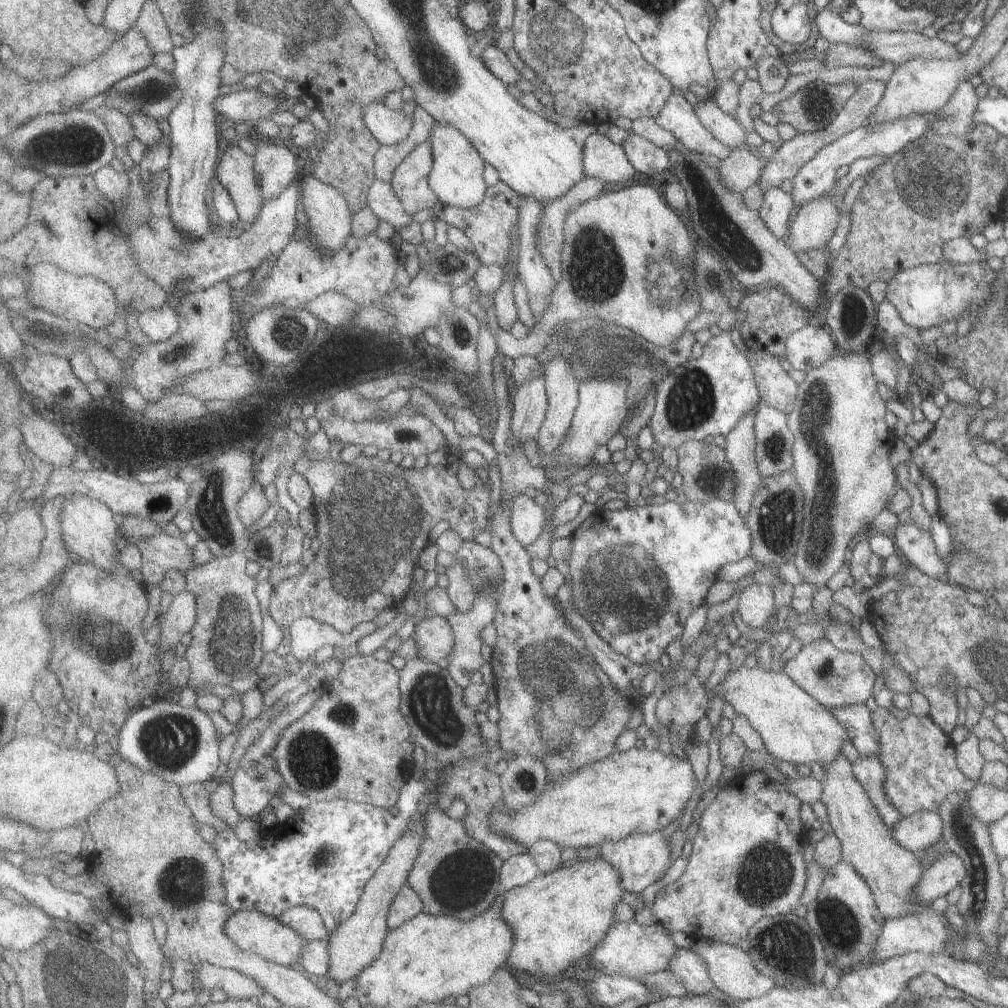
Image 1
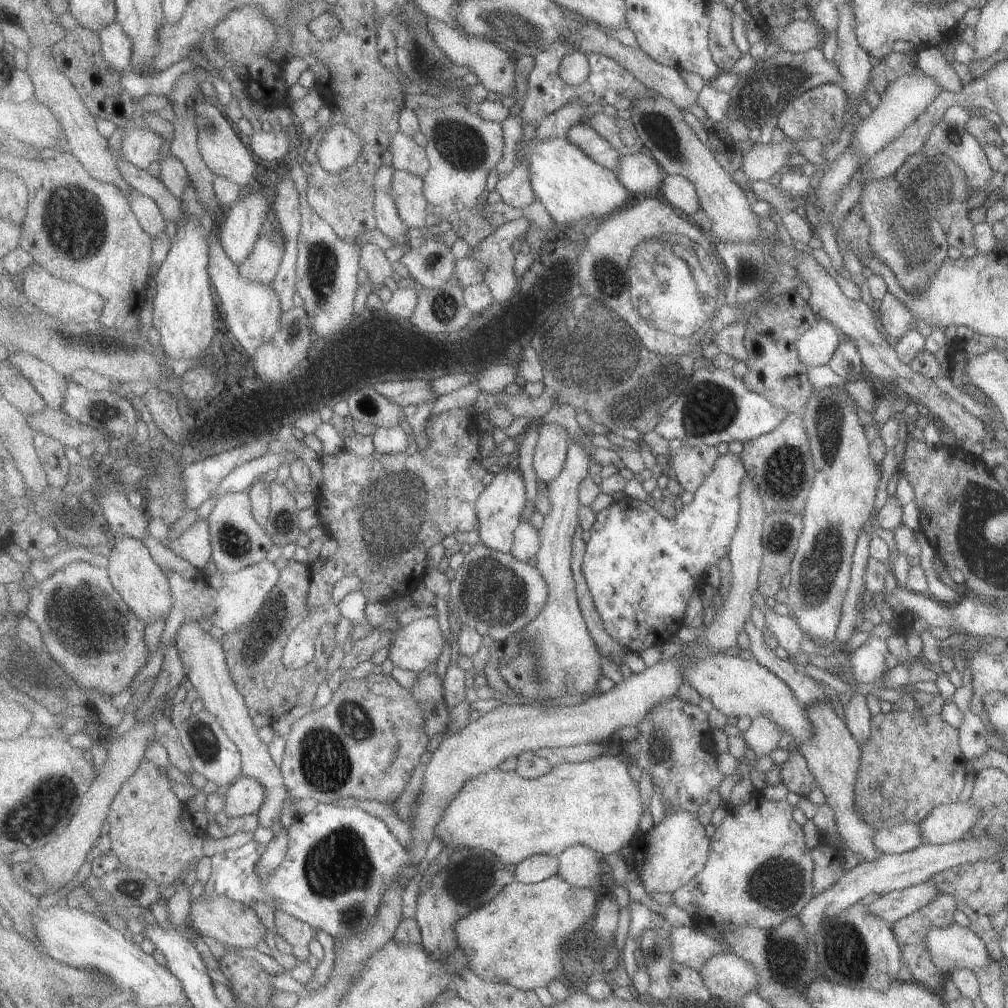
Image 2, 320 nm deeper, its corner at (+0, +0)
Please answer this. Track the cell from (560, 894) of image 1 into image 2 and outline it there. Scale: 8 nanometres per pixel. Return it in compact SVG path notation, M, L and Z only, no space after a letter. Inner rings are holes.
M559 874L538 883L515 880L501 893L497 893L491 902L455 923L458 946L466 953L467 966L475 974L494 983L511 985L524 991L535 991L551 984L564 971L566 942L595 916L603 895L600 890L573 886Z

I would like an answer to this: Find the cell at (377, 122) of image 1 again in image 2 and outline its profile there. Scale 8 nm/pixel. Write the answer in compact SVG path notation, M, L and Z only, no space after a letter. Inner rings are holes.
M401 130L392 136L389 150L393 157L392 166L396 170L409 171L424 178L431 168L426 148L419 146L413 138Z

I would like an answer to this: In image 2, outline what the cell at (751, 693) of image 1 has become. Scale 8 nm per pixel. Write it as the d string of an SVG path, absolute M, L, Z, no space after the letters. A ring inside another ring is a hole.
M724 653L709 655L700 661L693 661L682 670L684 683L689 683L703 698L708 698L713 706L728 716L749 716L751 719L766 716L773 719L787 734L793 736L793 748L811 738L813 725L803 705L789 685L761 666L754 659L745 660Z

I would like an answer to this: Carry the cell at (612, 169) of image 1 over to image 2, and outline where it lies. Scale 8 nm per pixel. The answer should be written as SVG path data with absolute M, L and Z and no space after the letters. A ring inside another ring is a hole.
M643 150L634 155L622 155L618 170L615 171L630 194L657 192L660 194L662 184L669 176L668 172L649 154Z

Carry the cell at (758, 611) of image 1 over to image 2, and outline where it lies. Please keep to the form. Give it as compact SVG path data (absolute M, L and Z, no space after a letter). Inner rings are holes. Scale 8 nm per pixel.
M757 592L754 596L755 606L759 608L765 616L765 626L776 638L777 644L781 646L789 656L801 653L801 642L807 637L804 630L799 626L796 618L789 614L780 616L775 614L771 608L770 599Z

